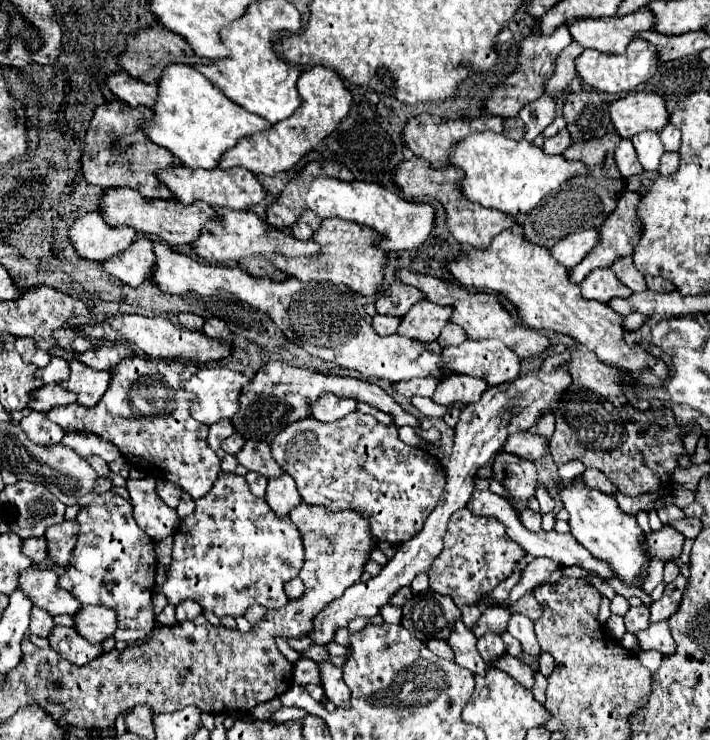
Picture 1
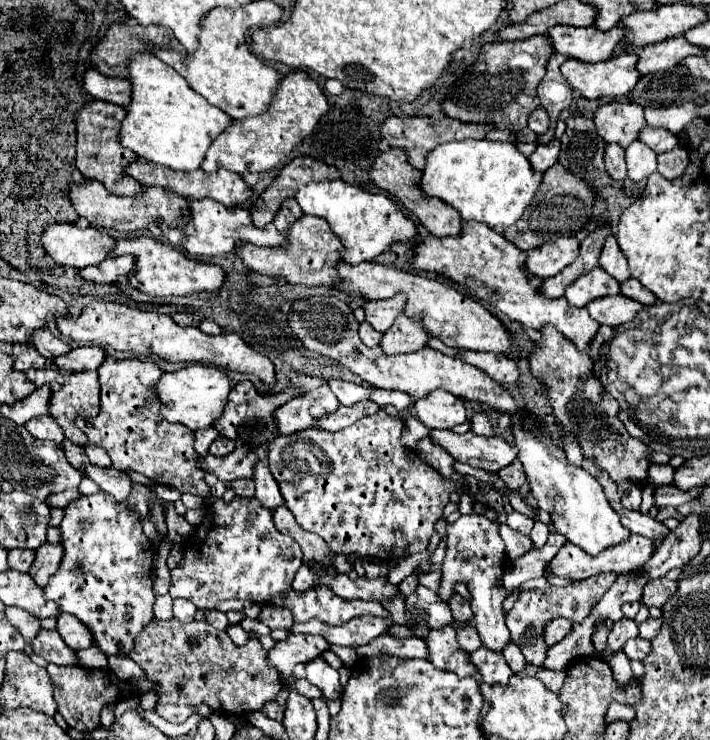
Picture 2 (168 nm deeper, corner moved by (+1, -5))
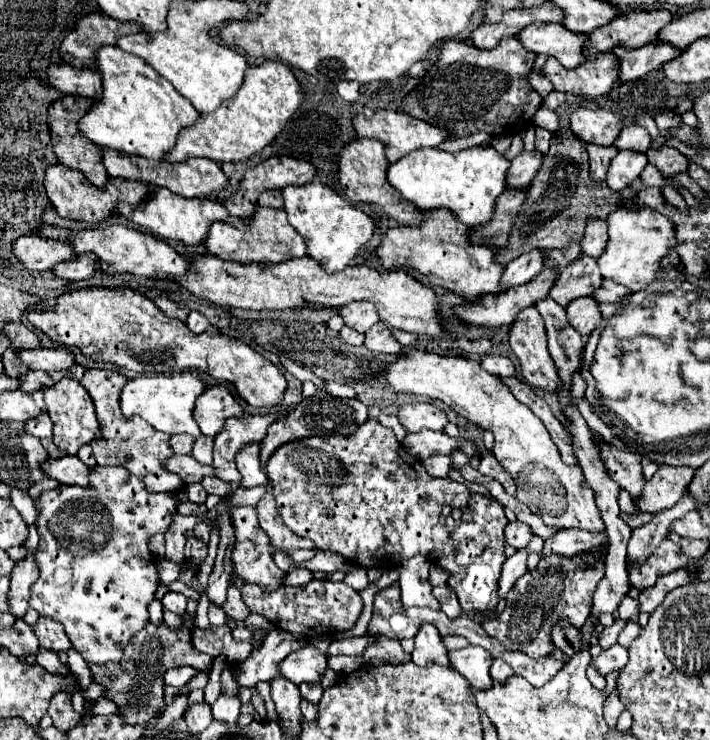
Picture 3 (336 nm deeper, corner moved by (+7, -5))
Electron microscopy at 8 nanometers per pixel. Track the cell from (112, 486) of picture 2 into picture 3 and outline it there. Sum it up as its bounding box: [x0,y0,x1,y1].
[41,457,89,487]

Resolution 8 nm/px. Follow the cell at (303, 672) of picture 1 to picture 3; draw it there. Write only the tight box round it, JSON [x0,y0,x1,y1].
[299,683,323,703]

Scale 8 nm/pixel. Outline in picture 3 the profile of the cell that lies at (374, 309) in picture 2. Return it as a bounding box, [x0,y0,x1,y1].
[337,301,379,333]

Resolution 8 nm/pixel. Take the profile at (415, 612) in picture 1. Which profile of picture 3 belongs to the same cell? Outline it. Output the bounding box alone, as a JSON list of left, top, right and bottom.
[397,555,439,609]

